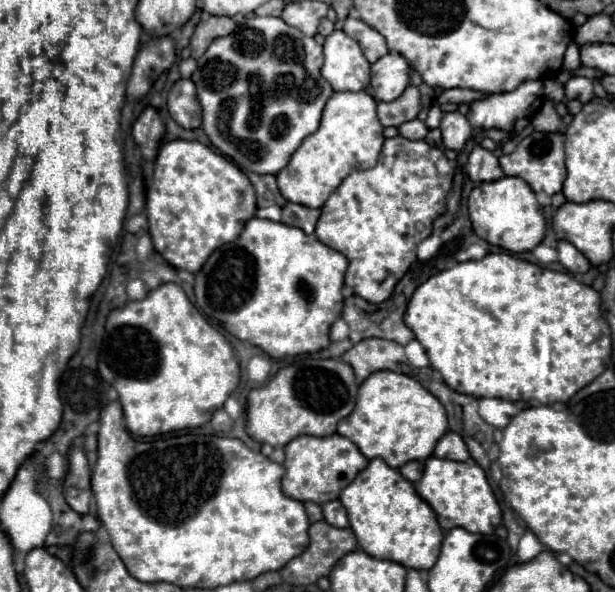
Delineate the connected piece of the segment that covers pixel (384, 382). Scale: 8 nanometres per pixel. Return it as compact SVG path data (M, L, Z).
M381 370L359 386L355 410L337 424L337 432L353 440L369 460L383 458L389 466L401 468L411 460L431 456L437 440L447 432L447 414L441 402L415 378Z

